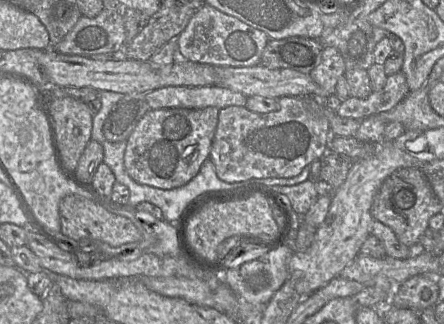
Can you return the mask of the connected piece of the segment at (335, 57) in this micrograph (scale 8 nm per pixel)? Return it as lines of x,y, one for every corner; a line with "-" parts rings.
324,47
319,65
309,74
320,87
318,97
327,98
334,94
337,81
345,71
345,62
340,52
335,47

